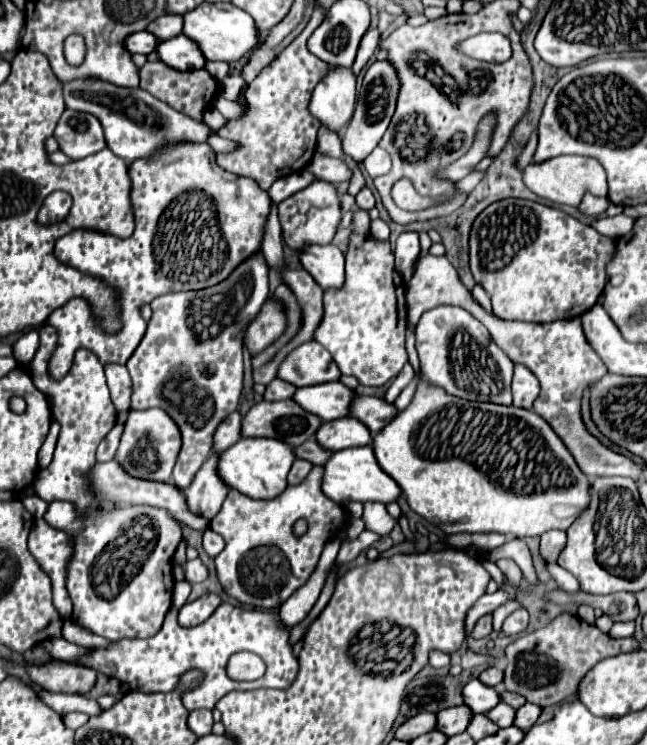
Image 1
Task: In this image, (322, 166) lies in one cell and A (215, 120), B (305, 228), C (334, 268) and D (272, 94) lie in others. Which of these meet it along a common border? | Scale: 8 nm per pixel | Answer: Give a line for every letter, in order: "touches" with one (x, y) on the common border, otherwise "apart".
A: apart
B: touches (325, 181)
C: apart
D: touches (310, 160)

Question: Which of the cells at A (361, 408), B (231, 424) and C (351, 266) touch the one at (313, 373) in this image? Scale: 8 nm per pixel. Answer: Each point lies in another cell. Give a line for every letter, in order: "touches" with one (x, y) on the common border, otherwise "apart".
A: apart
B: apart
C: touches (330, 355)

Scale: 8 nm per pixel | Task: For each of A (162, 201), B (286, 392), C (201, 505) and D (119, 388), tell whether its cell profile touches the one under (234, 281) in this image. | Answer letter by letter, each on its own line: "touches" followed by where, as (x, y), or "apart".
A: touches (208, 286)
B: apart
C: touches (198, 470)
D: touches (130, 385)

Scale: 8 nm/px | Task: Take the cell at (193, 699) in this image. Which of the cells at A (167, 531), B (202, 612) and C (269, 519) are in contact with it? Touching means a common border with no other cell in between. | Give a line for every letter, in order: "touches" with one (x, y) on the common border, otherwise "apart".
A: touches (151, 635)
B: touches (199, 623)
C: touches (257, 608)

